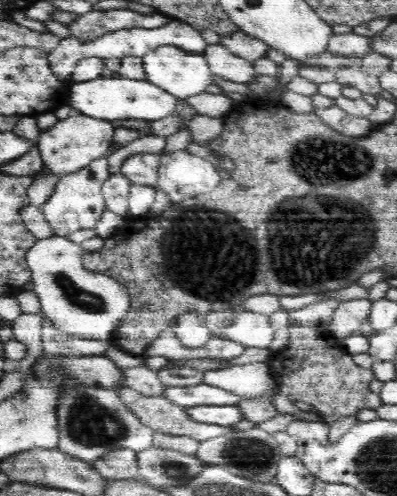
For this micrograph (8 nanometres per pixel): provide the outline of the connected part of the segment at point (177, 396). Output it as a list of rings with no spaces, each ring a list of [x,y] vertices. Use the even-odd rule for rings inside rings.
[[[205,382],[192,386],[165,386],[162,395],[171,403],[180,405],[182,408],[195,406],[222,406],[236,405],[242,399],[231,393],[215,387],[207,385]]]

